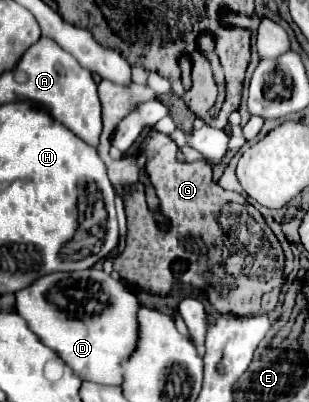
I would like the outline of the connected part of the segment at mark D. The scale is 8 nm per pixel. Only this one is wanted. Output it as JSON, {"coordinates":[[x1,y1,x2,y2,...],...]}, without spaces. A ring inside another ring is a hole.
{"coordinates":[[80,270,80,272,54,272,34,280,26,290,18,290,16,296,16,312,28,322,30,330,40,338,42,344,52,348,62,360,82,378,100,384,122,384,122,368,120,362,134,352,138,340,138,298,128,290,128,286,102,270],[98,282,102,294,106,296,106,310,102,314,90,314,90,318,70,318,70,314,62,314,54,302,92,302,90,284]]}

